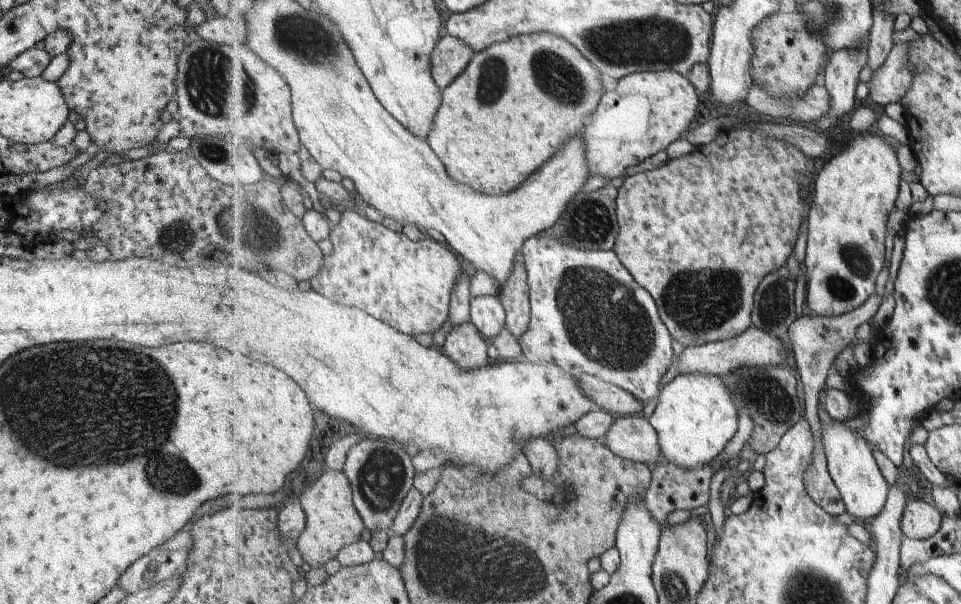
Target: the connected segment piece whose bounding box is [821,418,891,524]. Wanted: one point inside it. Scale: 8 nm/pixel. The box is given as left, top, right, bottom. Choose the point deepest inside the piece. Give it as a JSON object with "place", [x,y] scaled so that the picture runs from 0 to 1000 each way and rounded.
{"place":[887,768]}

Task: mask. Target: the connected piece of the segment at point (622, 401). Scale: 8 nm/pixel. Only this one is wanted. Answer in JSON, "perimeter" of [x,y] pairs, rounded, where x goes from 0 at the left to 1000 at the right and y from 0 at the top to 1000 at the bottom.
{"perimeter":[[[611,618],[596,623],[620,672],[634,680],[639,689],[667,685],[671,672],[653,646],[640,634],[632,634],[631,629]]]}

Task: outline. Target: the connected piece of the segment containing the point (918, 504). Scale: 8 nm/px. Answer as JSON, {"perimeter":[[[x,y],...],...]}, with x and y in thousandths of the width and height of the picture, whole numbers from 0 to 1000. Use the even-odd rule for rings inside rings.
{"perimeter":[[[955,823],[944,833],[939,879],[947,892],[966,892],[980,876],[980,859],[979,848],[973,838]]]}

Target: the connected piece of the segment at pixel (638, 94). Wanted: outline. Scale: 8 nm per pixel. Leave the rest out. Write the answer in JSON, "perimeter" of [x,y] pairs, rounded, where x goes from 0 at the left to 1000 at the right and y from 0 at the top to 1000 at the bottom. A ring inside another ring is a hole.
{"perimeter":[[[669,118],[652,124],[643,134],[641,146],[627,157],[622,180],[611,200],[608,217],[608,240],[615,291],[623,290],[630,300],[650,291],[649,281],[664,275],[673,262],[692,250],[702,232],[712,227],[727,179],[726,149],[707,118]]]}

